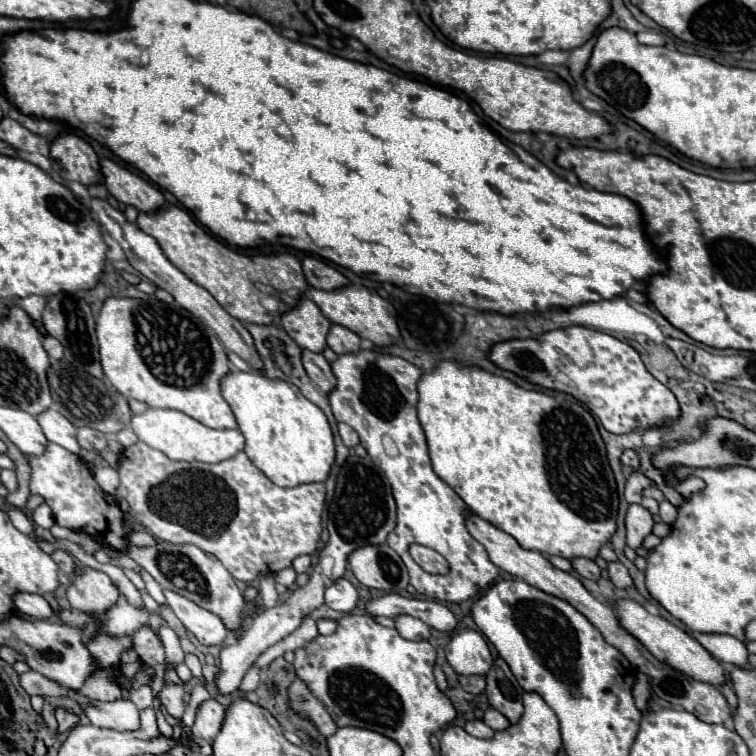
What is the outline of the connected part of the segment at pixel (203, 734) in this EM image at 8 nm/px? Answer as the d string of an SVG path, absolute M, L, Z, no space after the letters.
M207 700L207 702L199 704L195 724L191 726L191 734L195 738L203 738L203 740L211 742L217 736L217 732L221 730L223 716L225 716L225 708L217 700Z

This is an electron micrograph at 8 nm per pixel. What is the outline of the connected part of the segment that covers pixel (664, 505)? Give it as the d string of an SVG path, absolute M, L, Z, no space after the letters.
M663 500L663 502L659 502L659 516L665 524L673 524L677 518L677 508L671 502Z

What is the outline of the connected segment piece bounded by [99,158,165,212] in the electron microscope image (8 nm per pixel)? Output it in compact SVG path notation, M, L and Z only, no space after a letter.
M109 158L99 160L103 184L105 188L123 204L135 206L139 212L153 212L157 210L165 200L159 188L145 180L143 176L131 172L125 166L115 164Z

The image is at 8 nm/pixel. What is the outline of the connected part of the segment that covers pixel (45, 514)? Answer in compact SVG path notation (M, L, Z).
M43 503L36 508L32 513L32 519L37 525L45 529L50 529L55 523L51 509L46 503Z

